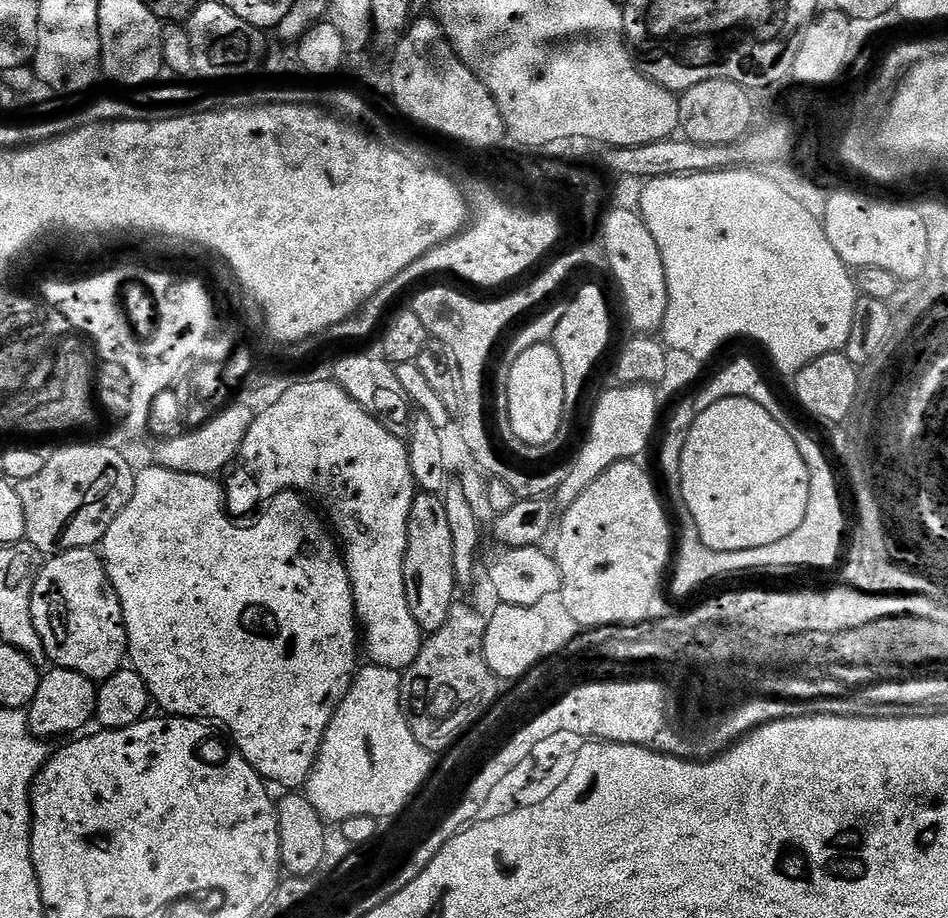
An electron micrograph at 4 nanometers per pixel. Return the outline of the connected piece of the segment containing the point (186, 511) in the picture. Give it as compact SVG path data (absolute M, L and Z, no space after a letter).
M150 466L136 472L136 485L130 502L110 522L102 541L104 573L108 576L111 591L118 594L124 625L128 635L128 654L132 671L146 682L148 695L161 708L161 713L170 716L186 716L194 720L225 724L231 743L254 766L259 776L269 785L281 784L284 790L296 790L307 785L314 762L320 753L320 743L330 726L336 707L352 689L358 663L356 655L362 652L362 636L358 631L356 603L350 586L344 557L329 525L312 513L313 505L299 492L279 492L263 509L264 520L253 528L243 528L226 511L224 488L221 481L211 476L174 472L171 469Z

